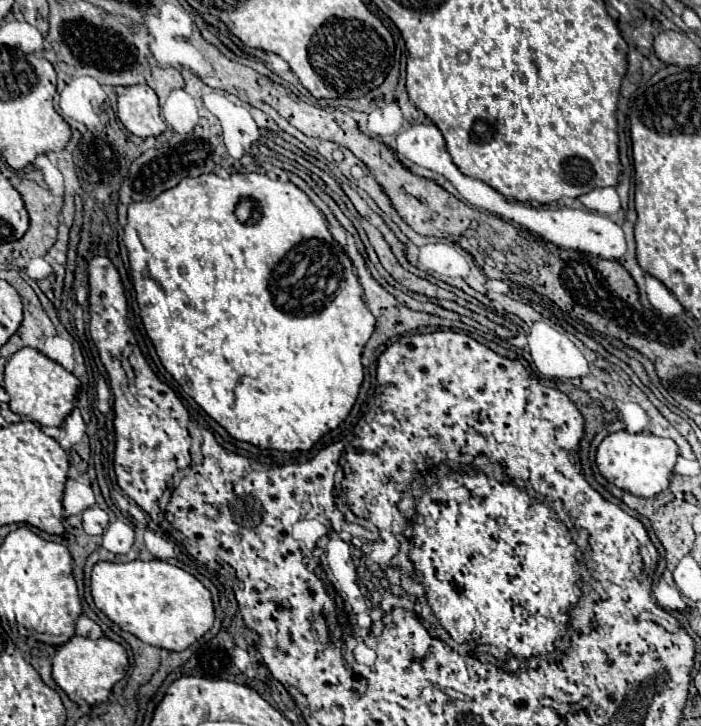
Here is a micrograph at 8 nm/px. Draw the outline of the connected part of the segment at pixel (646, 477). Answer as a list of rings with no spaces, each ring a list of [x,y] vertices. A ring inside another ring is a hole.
[[[615,431],[607,435],[595,451],[595,463],[599,467],[599,473],[609,483],[619,487],[621,491],[629,491],[635,497],[653,497],[667,489],[677,457],[677,445],[671,439],[663,439],[651,433],[631,435],[627,431]]]

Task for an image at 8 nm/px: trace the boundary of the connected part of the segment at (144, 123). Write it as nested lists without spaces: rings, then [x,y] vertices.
[[[131,85],[117,97],[119,121],[137,137],[159,137],[165,131],[165,121],[159,113],[157,93],[149,85]]]

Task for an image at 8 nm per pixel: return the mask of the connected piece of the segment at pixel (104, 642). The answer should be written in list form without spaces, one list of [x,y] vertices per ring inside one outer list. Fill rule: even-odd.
[[[75,635],[67,643],[57,647],[53,655],[53,679],[73,703],[99,705],[109,699],[111,687],[125,677],[127,665],[129,665],[127,653],[119,643],[107,637],[87,639],[87,637]]]

